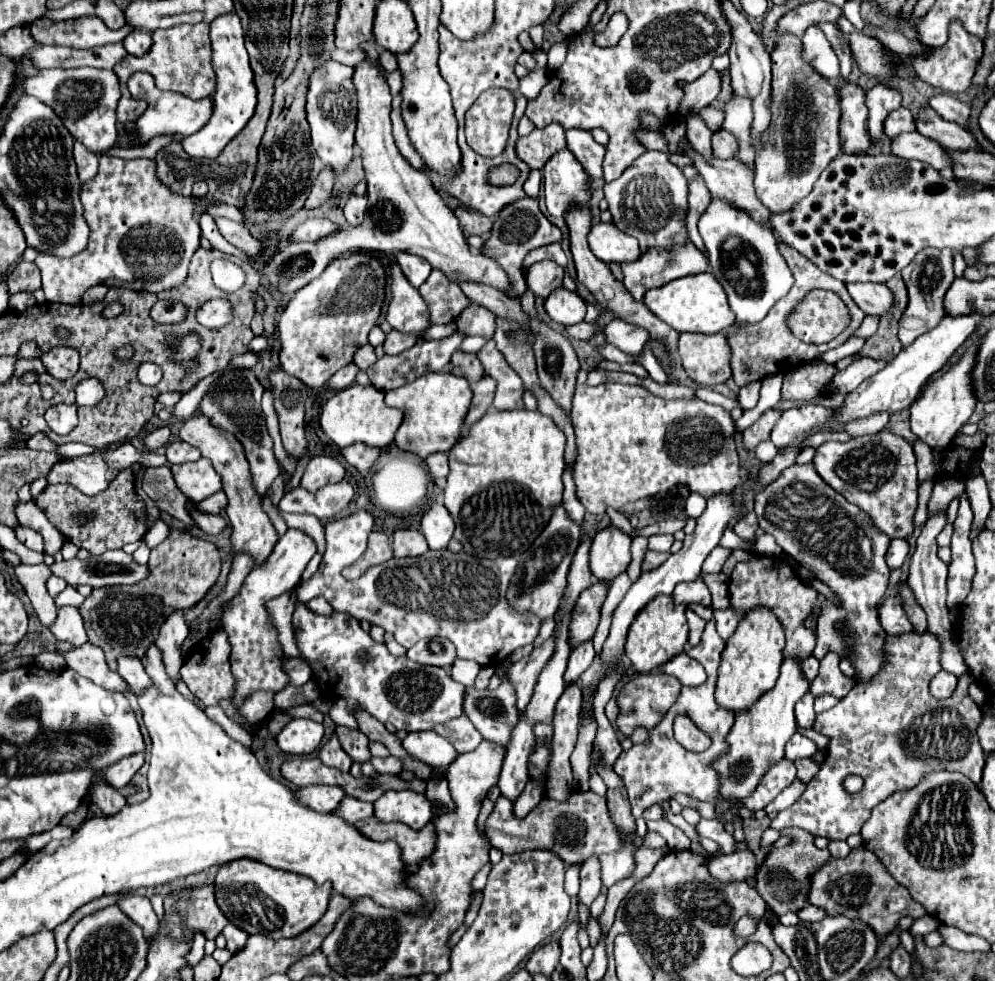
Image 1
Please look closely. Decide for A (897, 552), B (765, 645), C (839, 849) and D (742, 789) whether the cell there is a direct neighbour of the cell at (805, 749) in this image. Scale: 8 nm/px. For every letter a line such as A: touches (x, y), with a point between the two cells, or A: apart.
A: apart
B: apart
C: apart
D: touches (786, 743)

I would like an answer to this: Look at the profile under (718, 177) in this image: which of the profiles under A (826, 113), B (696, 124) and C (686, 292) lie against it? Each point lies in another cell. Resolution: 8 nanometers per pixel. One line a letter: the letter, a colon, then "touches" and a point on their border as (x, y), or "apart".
A: touches (756, 194)
B: touches (699, 152)
C: apart

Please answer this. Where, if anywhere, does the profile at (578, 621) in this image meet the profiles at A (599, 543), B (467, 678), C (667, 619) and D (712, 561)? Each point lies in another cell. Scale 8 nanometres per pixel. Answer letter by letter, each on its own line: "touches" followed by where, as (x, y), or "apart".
A: touches (601, 581)
B: apart
C: apart
D: apart

